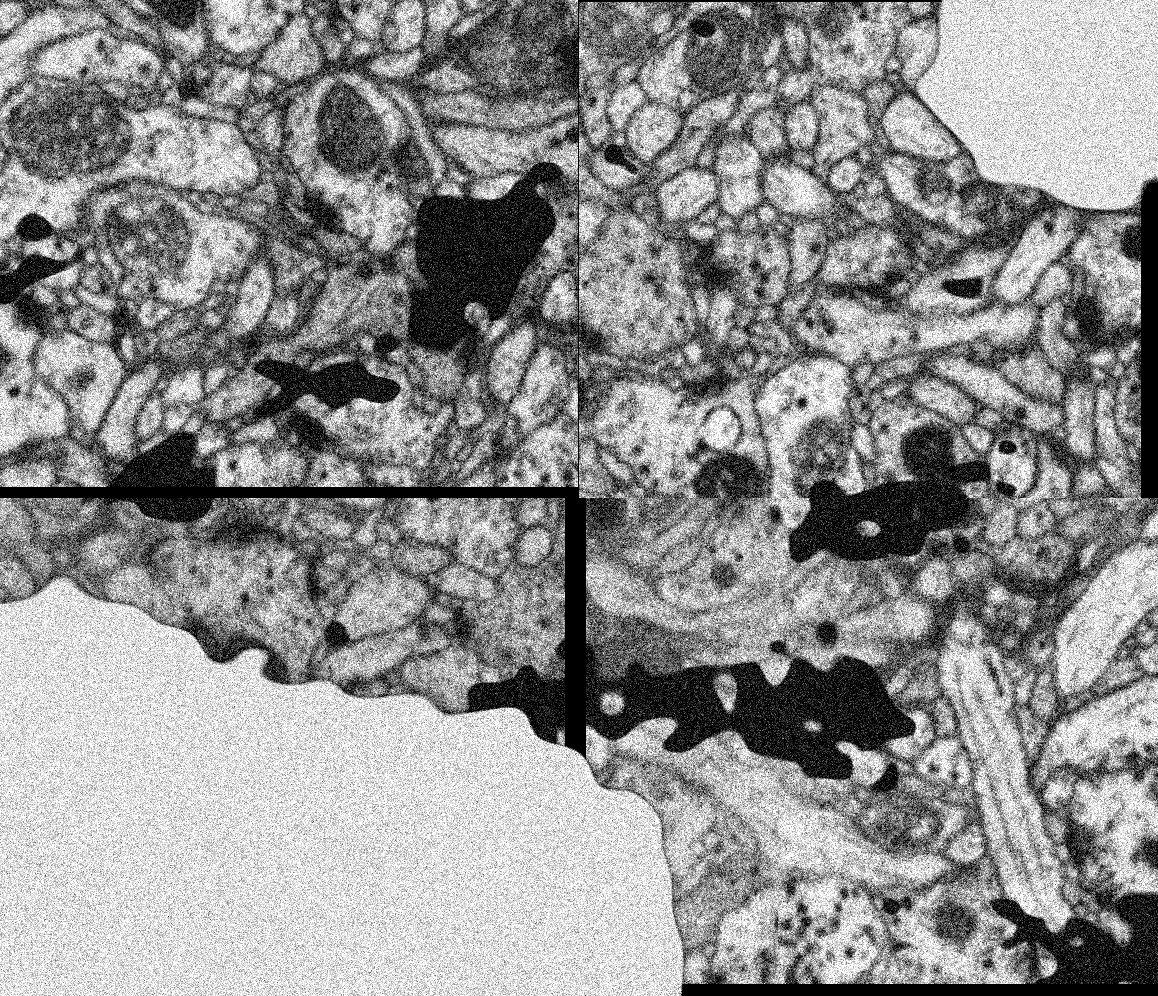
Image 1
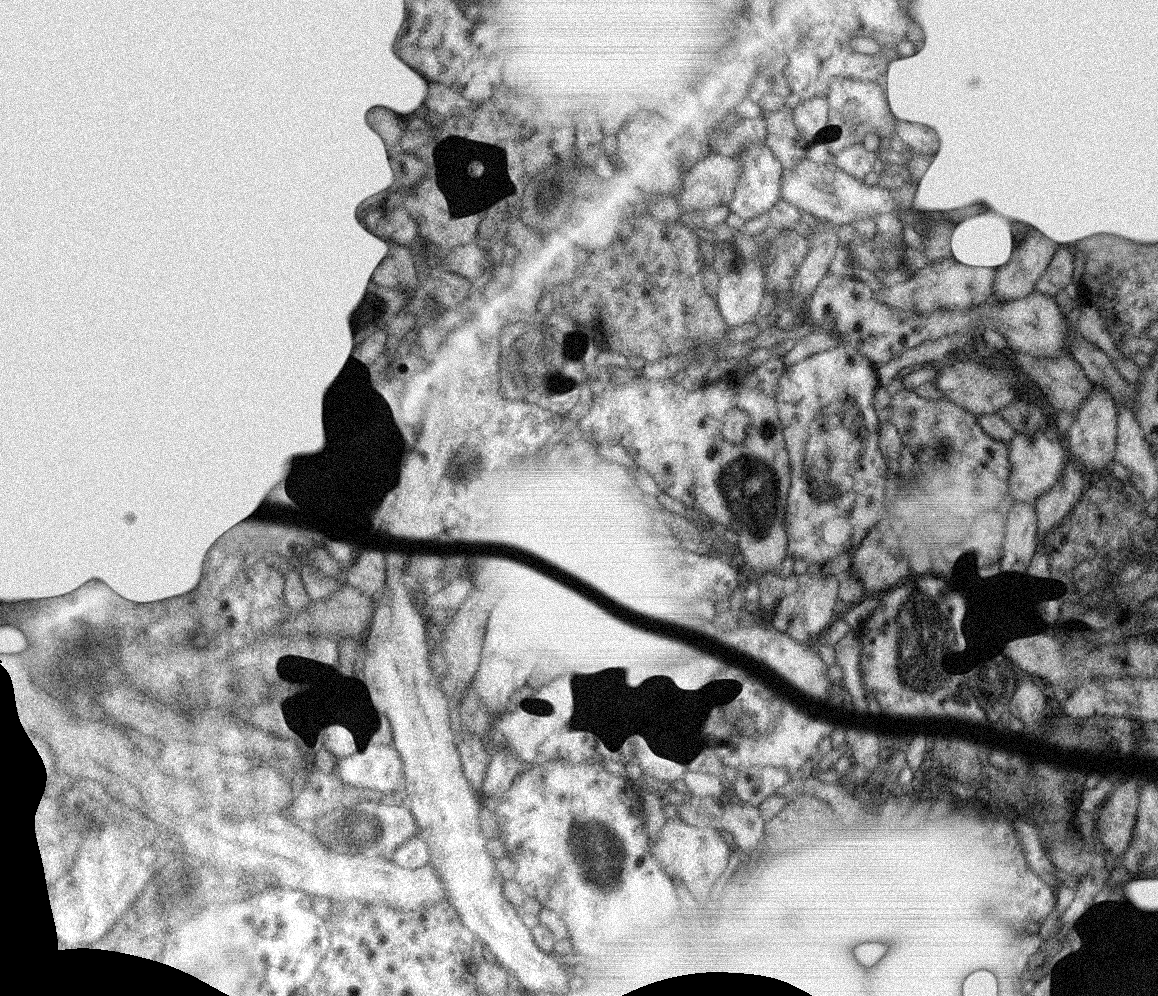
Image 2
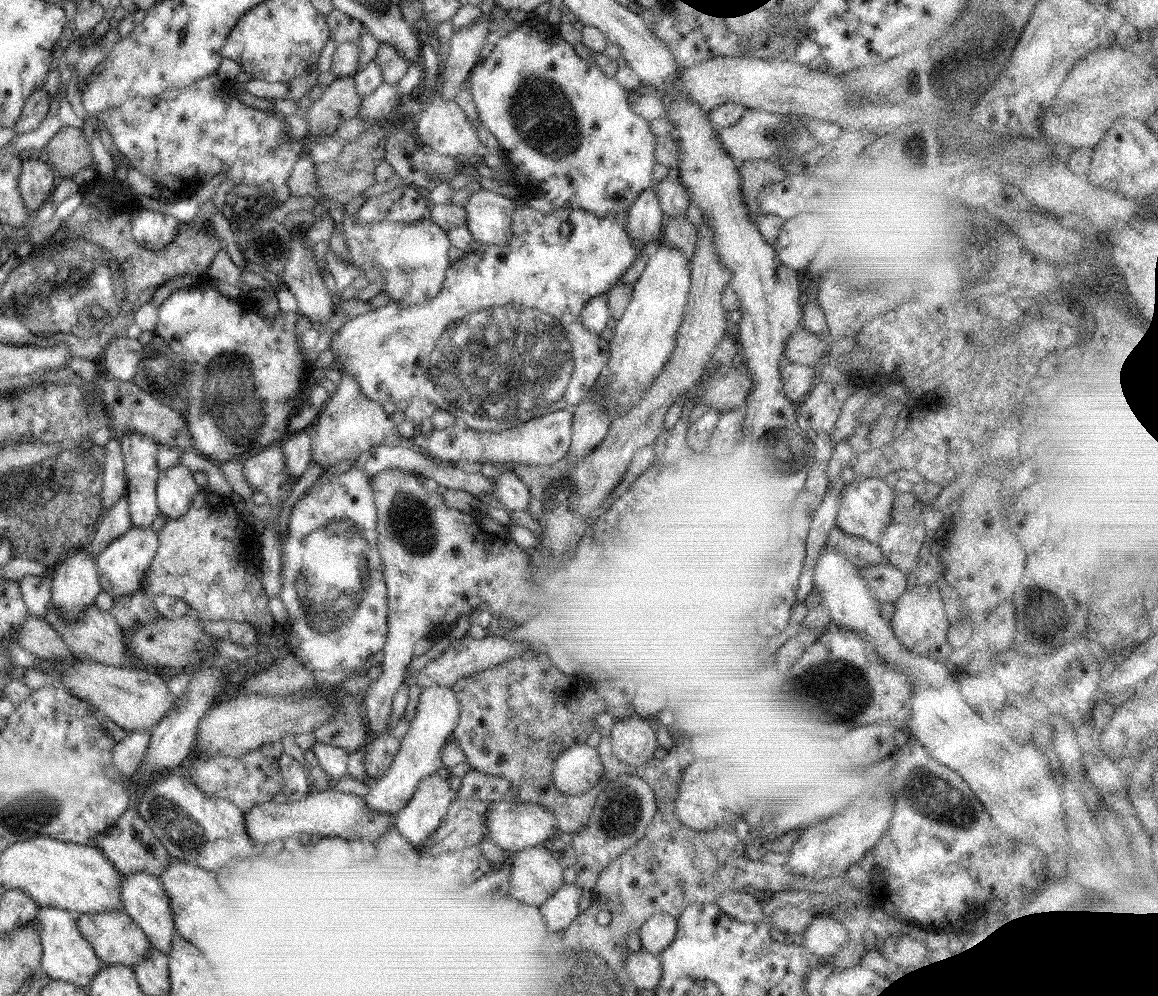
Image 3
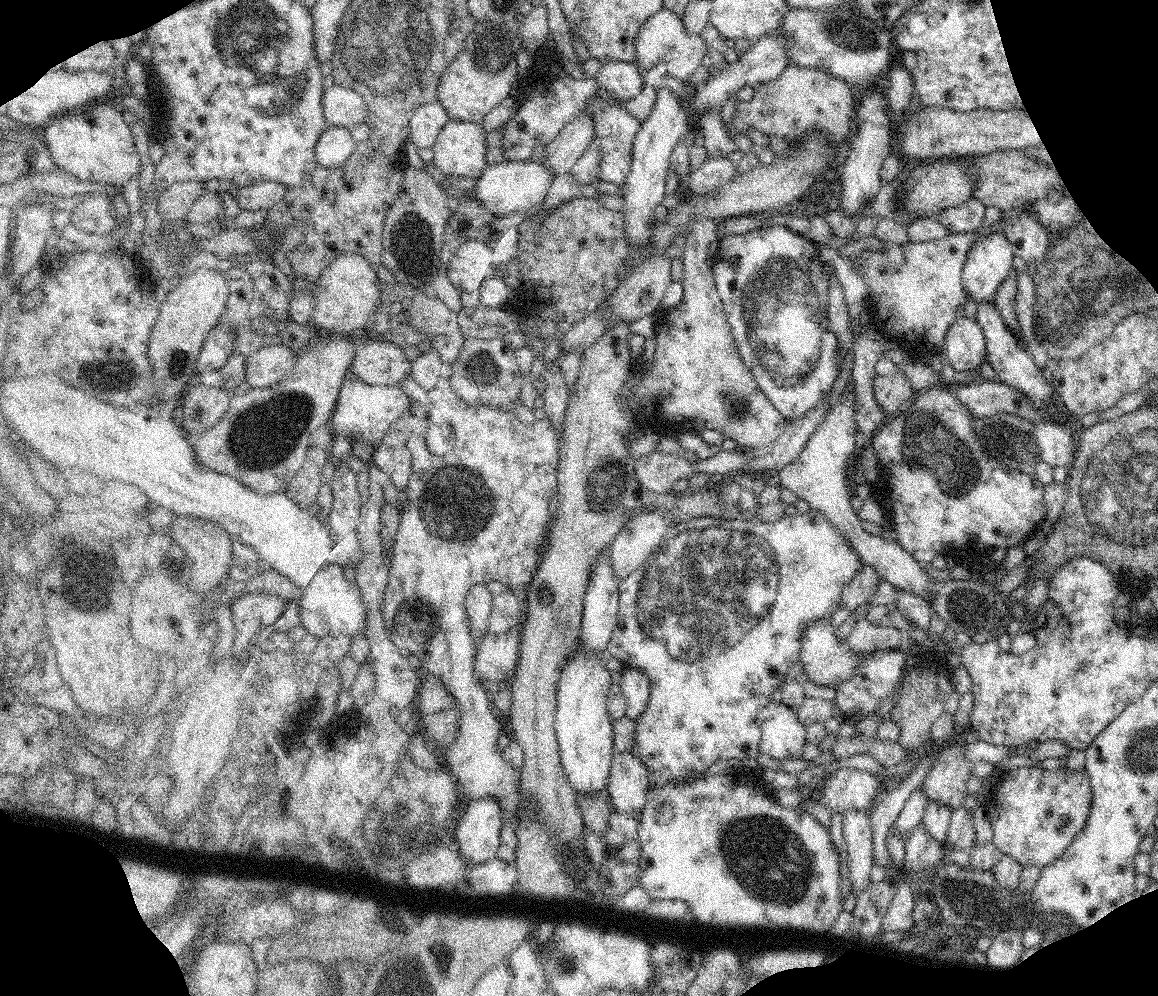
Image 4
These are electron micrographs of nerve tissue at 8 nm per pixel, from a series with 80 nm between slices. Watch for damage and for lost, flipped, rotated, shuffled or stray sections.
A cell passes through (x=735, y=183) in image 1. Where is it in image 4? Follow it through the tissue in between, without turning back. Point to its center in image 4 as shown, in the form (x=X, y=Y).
(x=617, y=141)

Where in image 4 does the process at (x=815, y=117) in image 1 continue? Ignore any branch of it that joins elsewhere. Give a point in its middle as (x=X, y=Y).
(x=623, y=79)

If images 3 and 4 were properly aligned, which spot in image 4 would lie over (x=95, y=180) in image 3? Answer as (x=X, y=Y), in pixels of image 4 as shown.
(x=1156, y=603)

